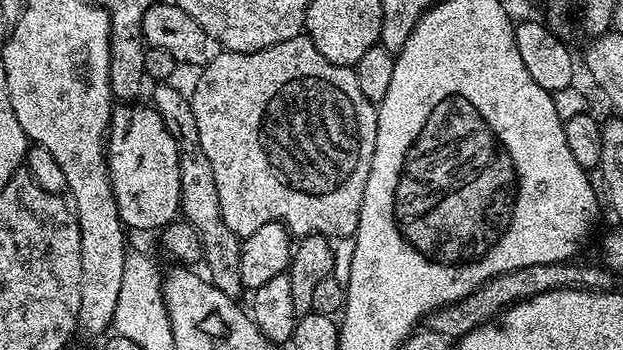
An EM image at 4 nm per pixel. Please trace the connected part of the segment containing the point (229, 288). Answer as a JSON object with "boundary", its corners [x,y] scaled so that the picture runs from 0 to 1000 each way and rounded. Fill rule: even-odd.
{"boundary":[[[257,234],[249,243],[250,251],[244,263],[242,306],[250,311],[250,323],[260,337],[260,349],[266,360],[266,371],[273,371],[273,383],[283,397],[283,414],[289,423],[286,440],[286,497],[289,500],[289,606],[294,626],[305,634],[305,646],[311,646],[311,657],[318,657],[318,680],[324,680],[324,714],[327,717],[326,763],[334,763],[331,774],[332,797],[350,829],[356,829],[363,843],[374,851],[384,849],[388,834],[388,726],[385,703],[387,677],[376,669],[376,657],[369,657],[369,646],[363,646],[363,623],[356,623],[356,589],[350,577],[350,531],[343,520],[343,486],[337,474],[337,451],[331,451],[331,437],[324,431],[324,406],[318,406],[318,349],[311,337],[311,314],[308,311],[307,283],[300,271],[295,274],[278,243],[270,234]]]}

